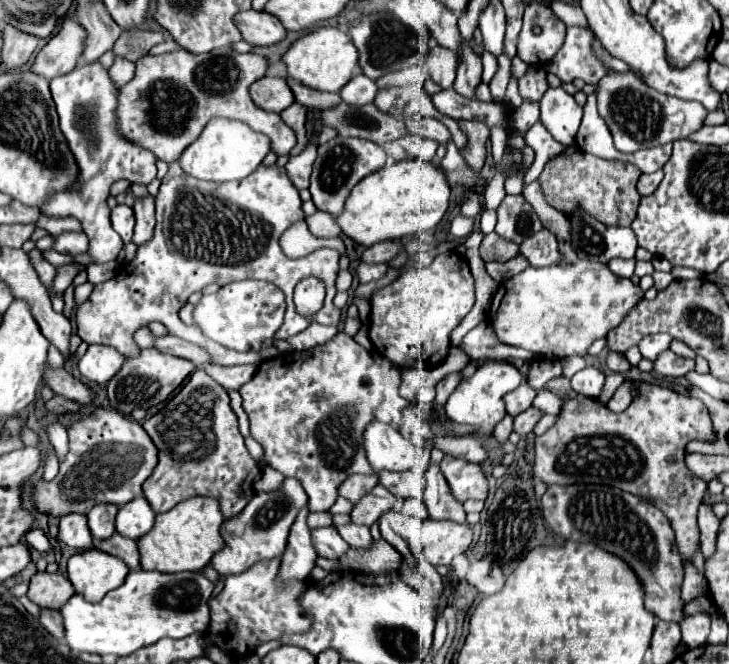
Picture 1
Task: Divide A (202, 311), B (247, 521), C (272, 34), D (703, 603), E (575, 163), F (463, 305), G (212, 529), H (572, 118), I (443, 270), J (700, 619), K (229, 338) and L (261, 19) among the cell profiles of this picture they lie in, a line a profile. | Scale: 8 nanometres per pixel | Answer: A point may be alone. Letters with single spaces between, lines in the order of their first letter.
A K
B
C L
D
E
F I
G
H
J

